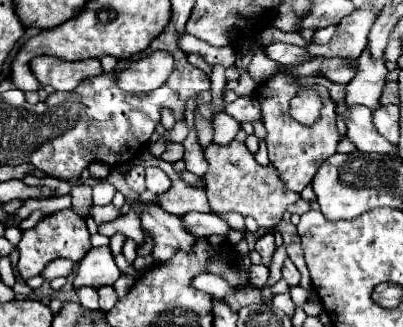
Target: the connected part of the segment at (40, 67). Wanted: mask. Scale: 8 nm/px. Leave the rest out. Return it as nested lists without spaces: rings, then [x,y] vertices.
[[[53,56],[33,58],[31,70],[43,86],[51,86],[55,90],[75,90],[81,80],[91,78],[91,76],[99,76],[103,72],[101,62],[95,58],[67,62],[67,60],[53,58]]]

